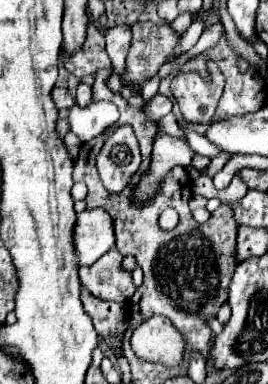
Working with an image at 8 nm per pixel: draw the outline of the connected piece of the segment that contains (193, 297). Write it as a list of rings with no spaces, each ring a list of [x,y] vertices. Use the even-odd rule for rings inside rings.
[[[176,166],[160,186],[158,196],[144,210],[136,210],[128,204],[130,194],[108,194],[104,198],[104,210],[114,220],[116,248],[120,252],[132,254],[140,268],[144,270],[144,284],[134,292],[128,300],[128,318],[130,326],[122,334],[122,350],[132,362],[130,350],[130,334],[132,334],[132,318],[150,318],[152,314],[164,314],[170,322],[188,338],[190,352],[198,352],[208,360],[208,354],[214,344],[214,332],[208,322],[216,318],[220,306],[228,298],[228,286],[232,282],[232,274],[236,268],[236,220],[232,208],[224,204],[224,220],[208,220],[198,224],[188,208],[188,200],[192,196],[190,176],[186,168]],[[164,208],[176,208],[180,214],[180,222],[172,232],[162,232],[158,228],[158,216]]]

